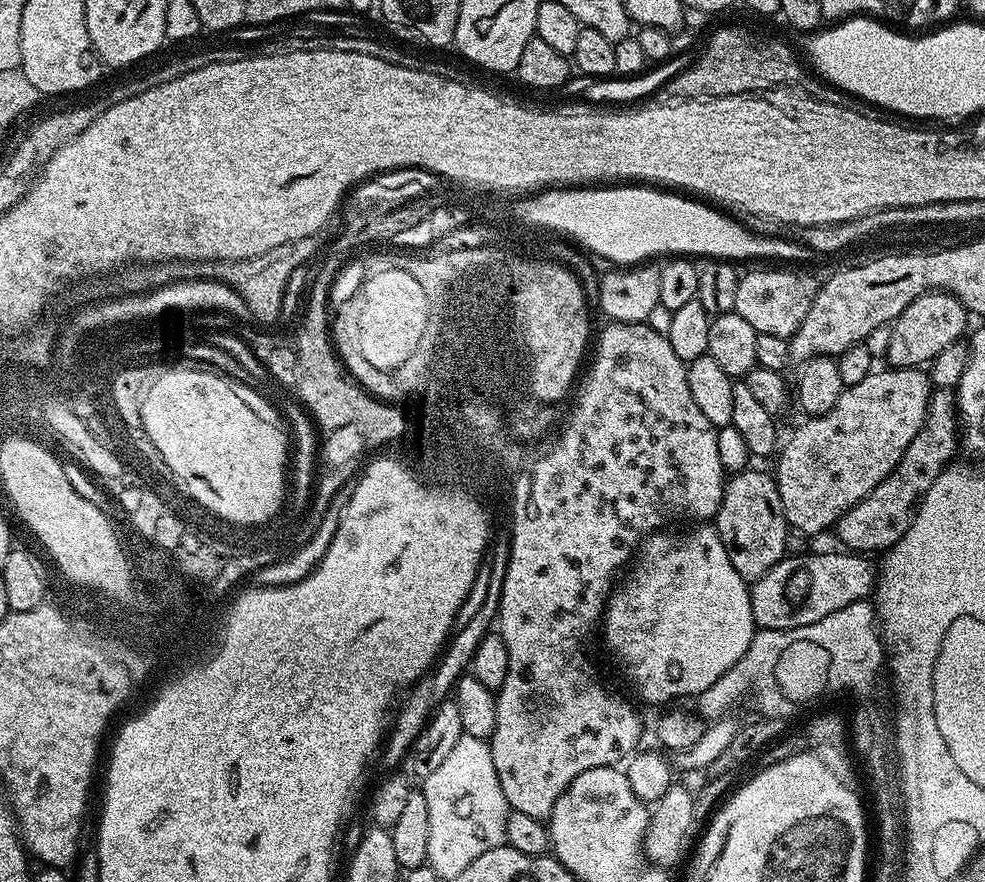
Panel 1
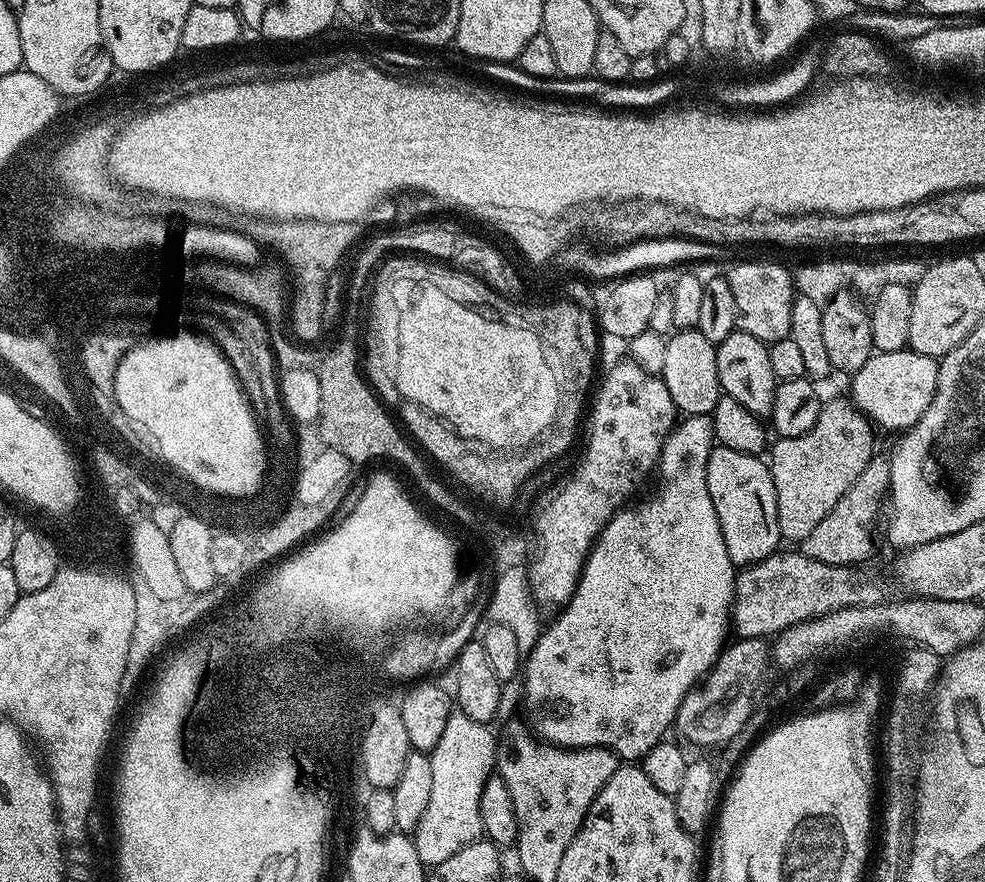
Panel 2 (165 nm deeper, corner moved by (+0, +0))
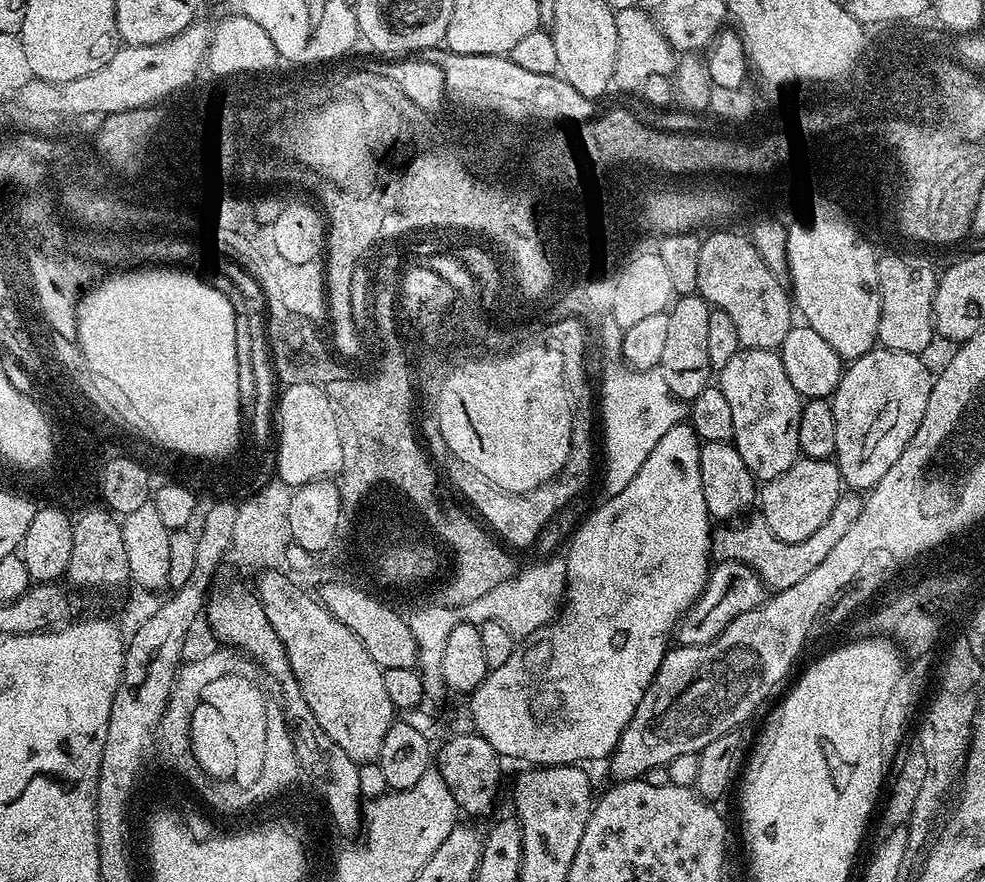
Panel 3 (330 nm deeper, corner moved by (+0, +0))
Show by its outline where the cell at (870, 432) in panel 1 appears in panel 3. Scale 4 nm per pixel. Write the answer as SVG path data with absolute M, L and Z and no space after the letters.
M831 459L796 460L788 470L778 474L778 478L763 481L758 488L758 512L766 518L766 526L774 534L774 538L782 538L782 542L802 542L802 538L810 538L826 518L830 518L830 510L834 510L834 502L842 495L840 467Z

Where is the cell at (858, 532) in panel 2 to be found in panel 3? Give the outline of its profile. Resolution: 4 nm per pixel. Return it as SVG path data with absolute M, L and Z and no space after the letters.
M845 491L838 498L838 502L834 502L830 518L826 518L826 522L822 522L822 526L818 526L818 530L814 530L810 538L802 538L802 542L782 542L782 538L774 538L774 534L766 526L764 516L745 515L739 522L731 526L717 527L720 529L712 532L711 555L720 560L737 560L750 566L760 575L769 589L789 588L802 582L802 578L806 578L810 570L819 566L829 556L830 550L834 550L834 545L841 540L842 534L846 534L846 530L850 530L850 526L858 522L861 503L862 496L859 491Z

